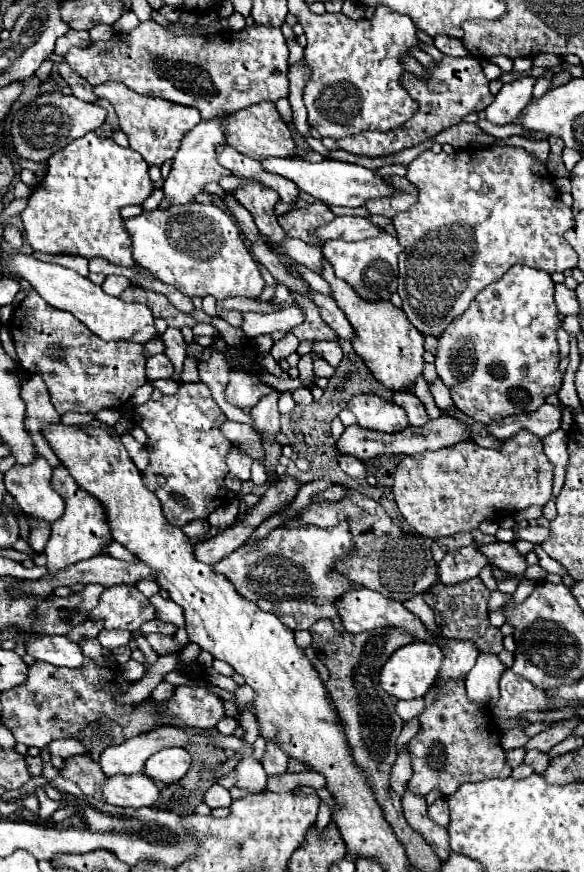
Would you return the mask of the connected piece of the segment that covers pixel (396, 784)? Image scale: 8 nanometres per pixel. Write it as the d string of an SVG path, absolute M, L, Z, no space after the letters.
M403 747L403 749L399 749L397 761L395 761L395 769L391 769L391 789L397 795L403 795L403 787L407 785L411 775L413 775L413 771L411 771L409 751L407 751L407 747Z

